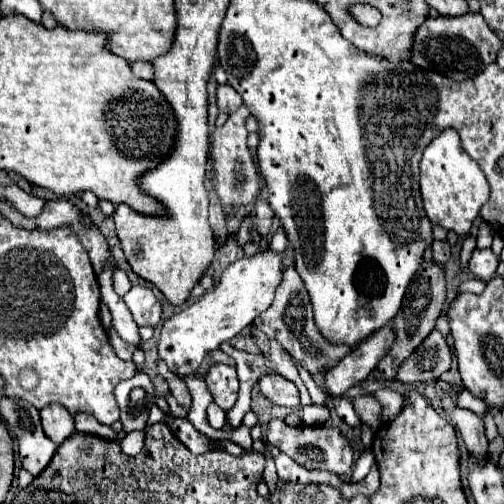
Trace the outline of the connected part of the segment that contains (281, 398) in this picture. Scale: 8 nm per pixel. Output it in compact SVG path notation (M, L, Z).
M264 375L260 379L260 389L274 405L282 405L282 407L300 405L298 387L280 375Z

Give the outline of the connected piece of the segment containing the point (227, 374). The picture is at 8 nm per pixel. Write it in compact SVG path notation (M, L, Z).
M212 365L206 373L206 385L212 391L214 403L228 411L238 397L238 377L236 369L230 365Z

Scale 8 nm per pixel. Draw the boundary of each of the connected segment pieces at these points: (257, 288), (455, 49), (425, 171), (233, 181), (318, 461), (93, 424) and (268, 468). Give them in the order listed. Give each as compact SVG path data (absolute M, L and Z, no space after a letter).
M266 249L264 253L258 253L254 257L244 257L232 263L222 273L218 285L210 289L204 297L166 319L156 347L158 355L166 361L168 369L180 377L196 373L202 359L210 351L220 349L222 343L236 337L244 327L248 327L262 311L272 305L274 291L280 285L280 273L282 253Z
M466 13L462 17L428 17L424 25L416 31L416 39L412 43L412 63L436 71L452 81L464 81L476 77L486 65L496 61L496 53L502 49L502 41L498 35L486 25L480 13Z
M442 131L432 143L424 149L420 161L420 193L428 219L434 225L442 225L446 231L454 231L460 237L466 237L472 229L472 221L478 217L480 207L488 201L490 187L480 171L478 163L466 155L460 147L460 137L456 131Z
M240 105L238 111L234 111L226 125L214 131L214 145L212 145L212 153L214 153L214 185L216 191L222 199L224 209L228 211L230 205L244 205L246 213L250 213L254 209L254 199L262 189L262 181L258 177L258 169L256 163L250 155L250 149L246 145L246 119L250 117L250 111L246 105Z
M272 419L268 423L266 439L268 439L268 443L276 445L282 453L290 455L296 463L304 465L306 469L326 469L326 471L340 475L340 473L348 473L354 467L352 445L346 439L346 435L336 427L324 427L324 425L290 427L282 419Z
M84 413L76 415L76 429L78 429L80 433L96 435L96 437L102 437L102 439L108 439L108 441L120 441L120 439L124 437L124 434L126 434L126 432L120 433L120 431L114 431L112 427L106 427L106 425L98 423L96 417L84 415Z
M266 457L266 465L264 465L264 471L262 471L262 477L264 477L264 481L268 485L268 493L272 497L276 493L276 489L278 489L278 473L276 473L274 459L268 459Z

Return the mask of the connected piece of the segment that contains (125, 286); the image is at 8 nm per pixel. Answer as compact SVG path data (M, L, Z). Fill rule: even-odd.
M116 269L116 271L114 271L112 281L114 281L114 291L116 291L120 297L124 297L124 295L130 291L130 287L132 287L130 279L126 277L126 273L124 273L122 269Z

